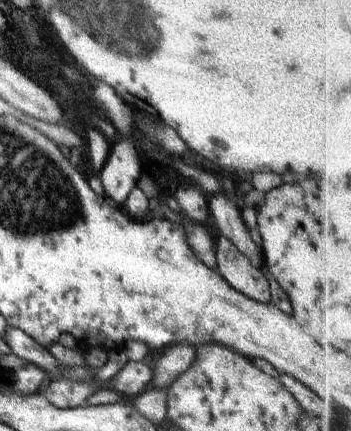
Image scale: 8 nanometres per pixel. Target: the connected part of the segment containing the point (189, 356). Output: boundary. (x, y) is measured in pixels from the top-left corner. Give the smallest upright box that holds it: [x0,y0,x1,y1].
[149,345,195,389]

